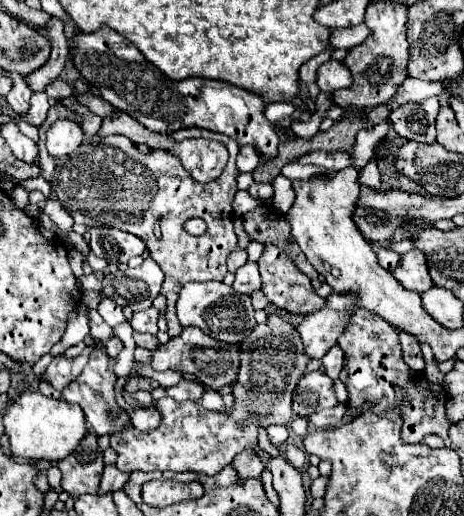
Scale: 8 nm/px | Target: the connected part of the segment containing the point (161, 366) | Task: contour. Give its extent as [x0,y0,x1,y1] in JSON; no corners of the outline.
[151,328,239,390]

